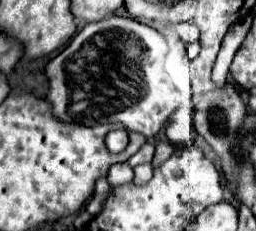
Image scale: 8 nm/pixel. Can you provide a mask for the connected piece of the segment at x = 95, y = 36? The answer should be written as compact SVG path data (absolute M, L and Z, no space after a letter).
M111 16L87 24L69 42L69 46L47 64L45 72L49 78L47 100L53 104L57 118L85 126L121 122L129 132L139 132L147 138L153 138L161 130L169 114L177 110L185 100L189 100L191 92L191 64L185 44L179 40L177 52L171 52L171 44L155 28L121 16Z

